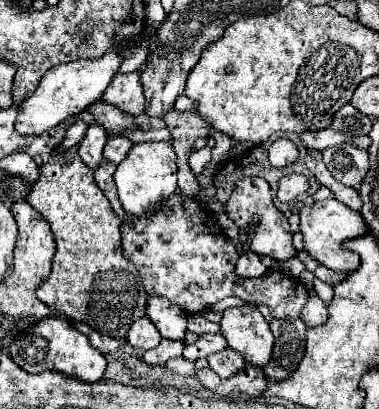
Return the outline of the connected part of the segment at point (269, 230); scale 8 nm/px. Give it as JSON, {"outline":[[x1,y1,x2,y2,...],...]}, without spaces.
{"outline":[[246,177,240,179,226,203,226,215,236,223,238,229,244,231,246,237,250,237,250,249,258,255,270,255,276,261,286,261,296,255,296,249,292,245,292,231,286,221,286,217,274,207,270,185,260,177]]}

